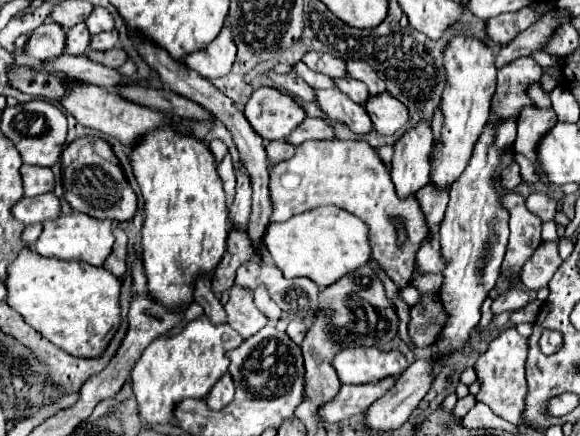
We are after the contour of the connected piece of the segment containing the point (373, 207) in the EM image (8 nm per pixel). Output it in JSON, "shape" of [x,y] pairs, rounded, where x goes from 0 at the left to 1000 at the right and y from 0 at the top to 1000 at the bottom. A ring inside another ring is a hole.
{"shape":[[[569,321],[517,330],[500,367],[466,381],[466,459],[469,459],[466,509],[490,509],[507,491],[566,468],[600,482],[603,491],[628,505],[628,514],[634,514],[641,592],[666,619],[679,651],[693,661],[707,647],[714,583],[724,569],[724,555],[734,546],[738,518],[714,450],[700,459],[683,454],[679,422],[672,413],[672,390],[659,376],[659,367],[634,335],[634,326]],[[669,495],[693,495],[700,509],[703,546],[690,569],[683,564],[683,532]]]}

